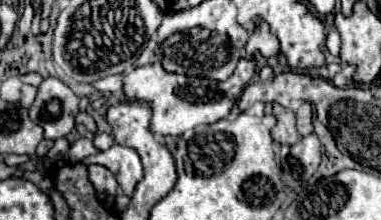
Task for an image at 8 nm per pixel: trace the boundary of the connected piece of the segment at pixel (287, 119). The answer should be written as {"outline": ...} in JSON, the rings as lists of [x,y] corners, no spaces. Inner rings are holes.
{"outline":[[[269,103],[265,113],[273,115],[277,119],[277,125],[273,127],[271,135],[277,143],[281,145],[291,145],[291,143],[297,143],[301,139],[297,127],[295,127],[295,113],[291,109],[285,109],[281,107],[279,103]]]}

